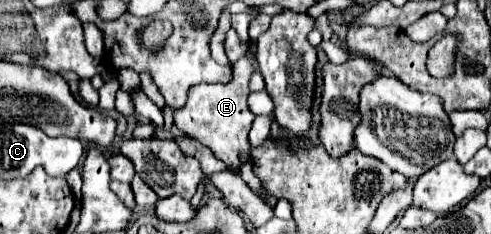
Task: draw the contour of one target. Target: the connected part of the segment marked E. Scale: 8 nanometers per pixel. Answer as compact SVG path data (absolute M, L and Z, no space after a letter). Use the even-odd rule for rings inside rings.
M256 43L248 49L248 53L234 63L234 75L232 81L226 85L208 85L198 83L188 89L188 101L182 109L174 113L174 125L194 139L198 139L202 145L210 147L214 157L224 161L232 173L238 173L238 169L244 165L242 157L250 157L250 139L248 131L254 121L254 113L248 107L248 83L252 73L256 71Z

